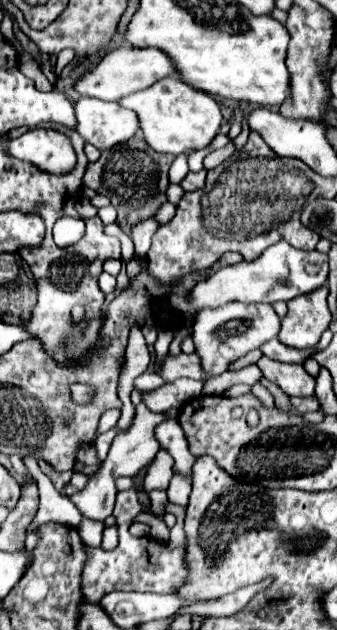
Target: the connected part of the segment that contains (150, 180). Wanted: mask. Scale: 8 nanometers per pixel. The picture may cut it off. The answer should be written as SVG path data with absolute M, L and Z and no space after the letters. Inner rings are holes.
M146 144L146 152L144 150L136 150L128 154L122 154L122 146L120 148L114 148L114 150L108 150L108 152L102 152L100 160L96 164L88 164L86 166L86 172L84 172L84 178L82 178L82 184L96 190L98 194L104 194L112 200L112 206L116 208L118 212L118 226L122 228L122 232L126 236L130 236L130 230L132 226L136 226L140 220L148 220L156 214L156 210L166 204L166 188L170 184L168 180L168 168L170 164L174 162L172 156L164 156L164 154L158 154L154 152L148 144ZM124 160L132 162L132 164L146 164L142 166L142 170L124 170ZM136 186L136 190L134 190Z

